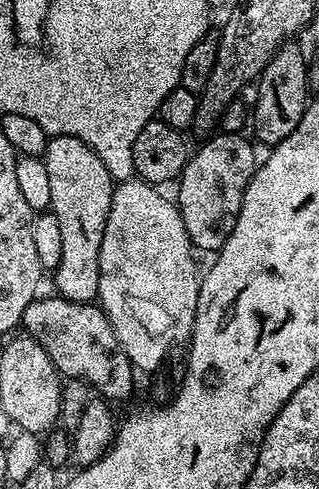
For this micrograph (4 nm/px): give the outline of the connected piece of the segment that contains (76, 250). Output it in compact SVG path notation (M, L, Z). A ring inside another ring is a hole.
M51 136L45 148L44 162L47 178L51 182L49 208L59 218L59 230L63 237L63 256L52 273L57 283L56 295L64 300L87 304L97 300L99 290L99 250L103 246L103 230L107 226L107 214L111 210L111 198L115 181L103 166L103 158L79 138Z

